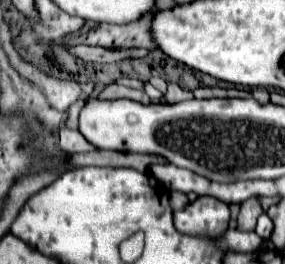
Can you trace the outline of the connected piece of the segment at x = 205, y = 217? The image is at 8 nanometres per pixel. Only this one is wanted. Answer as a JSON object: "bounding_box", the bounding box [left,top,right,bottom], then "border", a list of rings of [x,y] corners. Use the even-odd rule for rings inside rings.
{"bounding_box":[174,197,230,235],"border":[[[198,197],[186,209],[174,213],[174,225],[188,235],[222,235],[228,227],[230,209],[214,197]]]}

